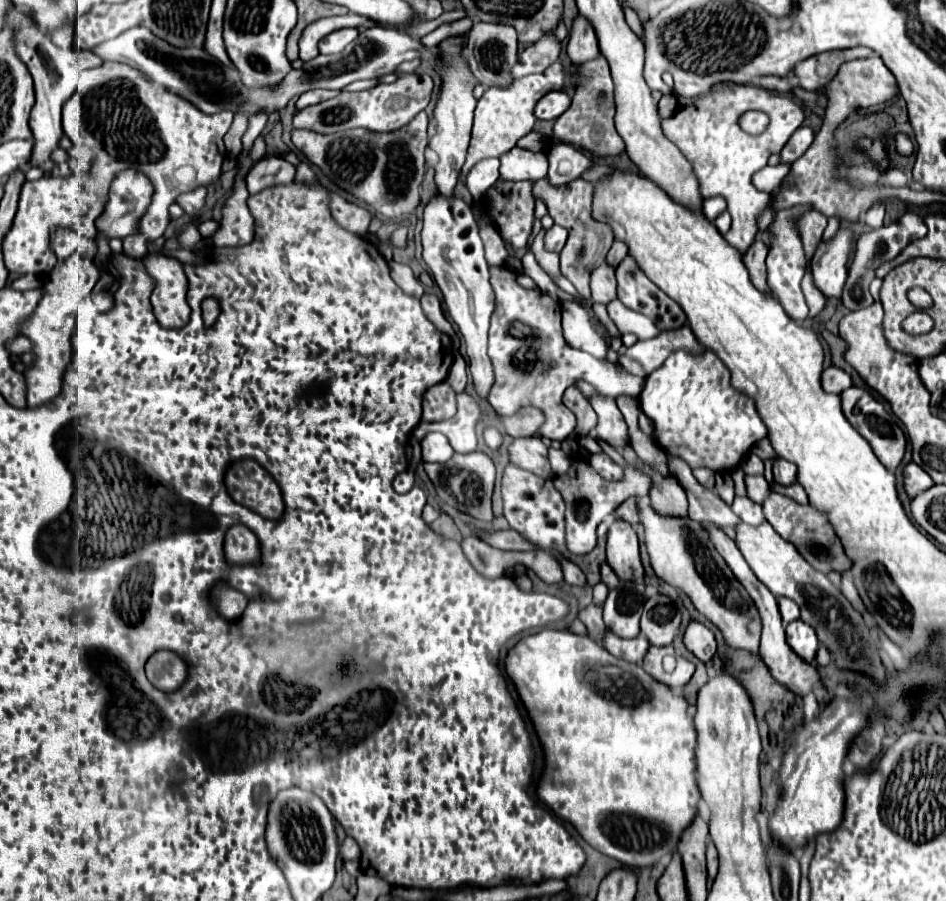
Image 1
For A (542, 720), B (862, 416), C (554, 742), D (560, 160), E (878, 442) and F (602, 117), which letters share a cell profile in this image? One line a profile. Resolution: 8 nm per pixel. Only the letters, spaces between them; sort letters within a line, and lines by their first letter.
A C
B E
D
F

